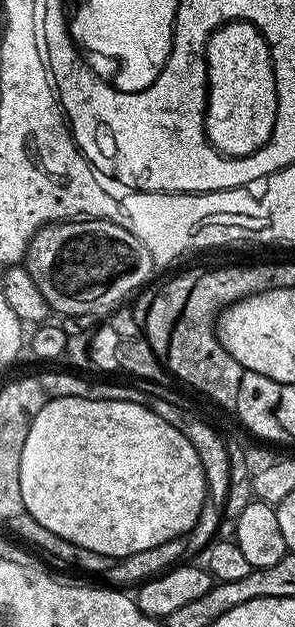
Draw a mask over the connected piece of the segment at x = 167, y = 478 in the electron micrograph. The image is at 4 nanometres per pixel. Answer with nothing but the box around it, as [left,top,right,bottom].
[20,395,207,561]

